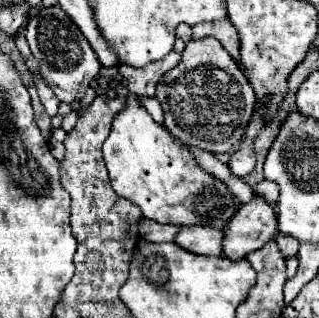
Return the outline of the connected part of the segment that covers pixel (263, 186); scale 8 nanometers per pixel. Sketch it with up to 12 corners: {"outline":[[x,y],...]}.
{"outline":[[262,179],[256,183],[254,193],[268,203],[276,203],[278,185]]}

